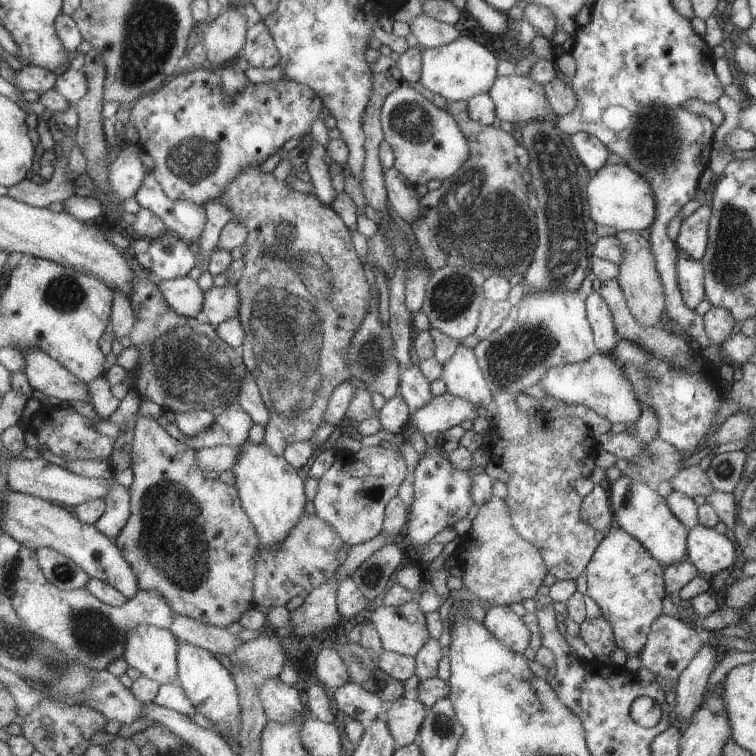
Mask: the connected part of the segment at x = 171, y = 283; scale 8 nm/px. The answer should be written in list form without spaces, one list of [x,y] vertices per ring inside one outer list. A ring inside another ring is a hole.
[[[185,275],[173,280],[158,280],[156,285],[175,314],[195,319],[203,304],[203,294],[195,281],[196,278]]]

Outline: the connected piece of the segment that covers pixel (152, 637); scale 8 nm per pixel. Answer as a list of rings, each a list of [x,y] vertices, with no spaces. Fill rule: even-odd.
[[[147,624],[135,626],[125,634],[123,658],[126,663],[157,684],[176,681],[176,645],[174,636],[165,629]]]

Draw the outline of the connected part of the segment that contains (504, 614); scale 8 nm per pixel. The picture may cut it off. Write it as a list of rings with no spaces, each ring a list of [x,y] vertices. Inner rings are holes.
[[[493,605],[484,614],[481,624],[511,652],[522,653],[529,644],[531,634],[527,626],[505,605]]]

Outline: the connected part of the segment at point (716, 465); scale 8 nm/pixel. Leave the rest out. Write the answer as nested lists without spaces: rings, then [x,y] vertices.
[[[730,451],[713,455],[705,471],[713,491],[732,493],[743,472],[746,454],[742,451]]]

